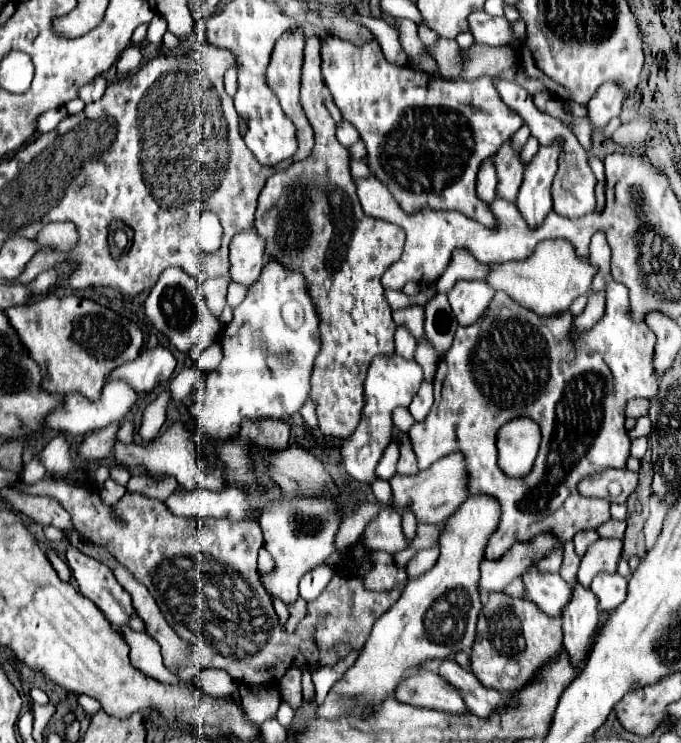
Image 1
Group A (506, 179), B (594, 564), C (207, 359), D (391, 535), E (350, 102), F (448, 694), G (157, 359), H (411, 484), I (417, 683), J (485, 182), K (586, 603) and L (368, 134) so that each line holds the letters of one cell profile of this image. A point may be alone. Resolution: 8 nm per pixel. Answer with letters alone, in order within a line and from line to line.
A
B
C
D
E L
F I
G
H
J
K

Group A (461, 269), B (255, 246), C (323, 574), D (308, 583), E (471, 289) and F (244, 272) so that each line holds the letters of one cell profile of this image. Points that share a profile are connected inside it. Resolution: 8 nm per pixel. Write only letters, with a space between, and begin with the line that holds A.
A
B F
C D
E

